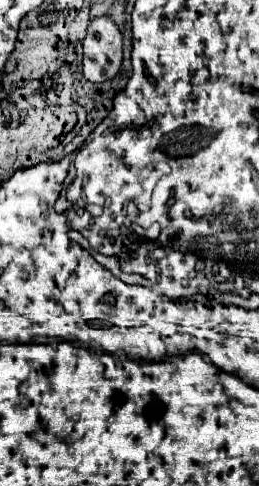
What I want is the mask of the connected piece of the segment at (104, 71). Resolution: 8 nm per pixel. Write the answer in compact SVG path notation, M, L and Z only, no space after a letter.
M109 16L95 18L89 28L87 36L83 40L83 76L89 82L105 82L117 76L123 62L123 36L117 24Z

